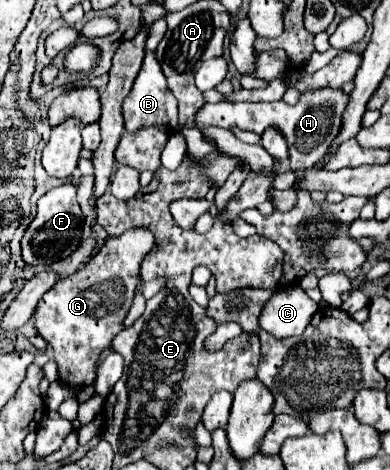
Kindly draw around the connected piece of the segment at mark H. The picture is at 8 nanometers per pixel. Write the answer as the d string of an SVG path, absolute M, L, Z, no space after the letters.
M322 87L316 91L306 91L300 95L300 101L296 105L286 105L284 101L274 103L206 103L196 113L196 127L202 131L206 127L238 127L242 131L254 131L258 135L264 133L268 127L276 127L290 149L290 167L294 173L312 169L320 159L326 157L332 141L336 139L336 133L340 133L340 123L344 115L344 107L348 105L348 93L342 89Z

